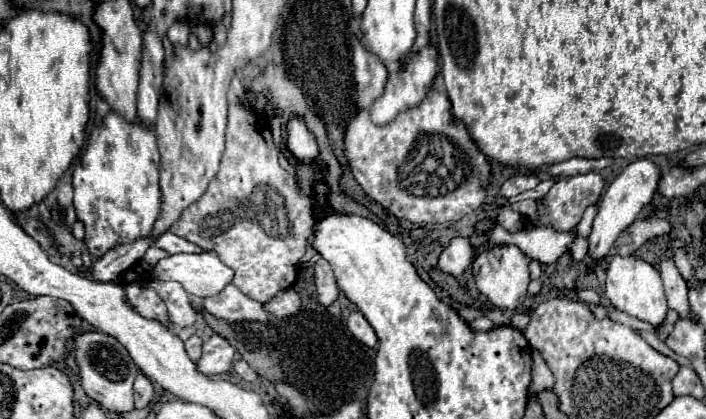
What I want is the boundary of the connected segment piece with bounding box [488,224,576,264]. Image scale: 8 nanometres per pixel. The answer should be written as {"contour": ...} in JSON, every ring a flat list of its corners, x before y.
{"contour":[[500,224,488,234,488,246,518,246,526,256,540,264,556,264,576,240,576,228,568,232,552,230,550,226,532,226,516,234,504,230]]}

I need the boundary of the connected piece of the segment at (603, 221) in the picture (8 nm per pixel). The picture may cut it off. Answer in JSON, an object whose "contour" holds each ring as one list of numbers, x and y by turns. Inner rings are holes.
{"contour":[[638,158,634,162,630,162,618,176,616,180,608,186,608,190,604,192,600,204,598,204,598,216,594,218,594,224,592,224,592,232,588,236,590,240,590,252,588,252,588,258,590,260,600,260,608,254,608,250,612,248,614,240,618,238,618,234,628,228,636,218,638,214,642,212,642,208,652,200,656,188,658,188,658,182,660,182,660,166,650,160,650,158]]}

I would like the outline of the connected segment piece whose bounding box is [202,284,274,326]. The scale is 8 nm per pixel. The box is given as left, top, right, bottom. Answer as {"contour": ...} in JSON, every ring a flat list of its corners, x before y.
{"contour":[[228,284,220,294,204,298,202,308,214,314,220,320,226,322,238,322,238,320,256,320,264,324,272,324,272,316,264,310,262,302,256,302,242,294,234,284]]}

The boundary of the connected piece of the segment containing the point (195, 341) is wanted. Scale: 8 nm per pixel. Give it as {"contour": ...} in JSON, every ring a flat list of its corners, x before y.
{"contour":[[190,336,190,338,184,342,184,346,186,346,186,352,188,352,188,356,192,358,192,362,196,362,196,360,200,358,202,338,200,338,200,336]]}

